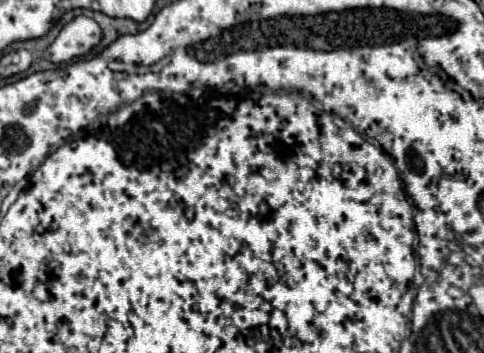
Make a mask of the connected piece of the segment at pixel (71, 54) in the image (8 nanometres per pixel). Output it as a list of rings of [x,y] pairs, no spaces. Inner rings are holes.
[[[76,16],[72,22],[68,22],[52,46],[46,50],[46,58],[52,56],[52,62],[68,62],[72,58],[88,54],[96,44],[102,40],[100,26],[86,16]]]

